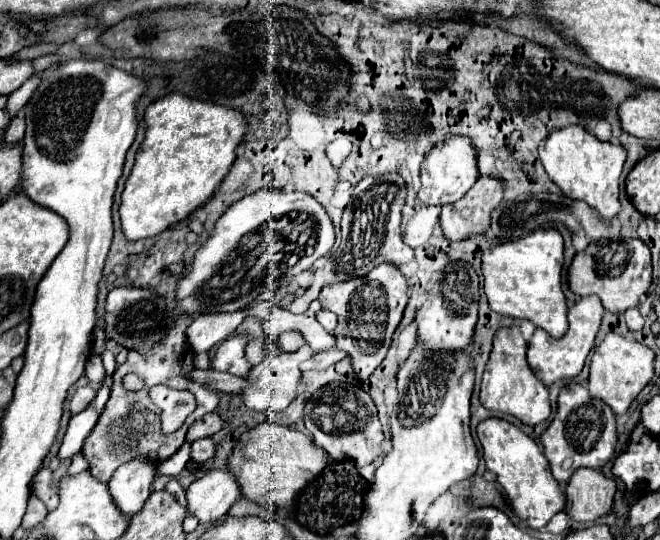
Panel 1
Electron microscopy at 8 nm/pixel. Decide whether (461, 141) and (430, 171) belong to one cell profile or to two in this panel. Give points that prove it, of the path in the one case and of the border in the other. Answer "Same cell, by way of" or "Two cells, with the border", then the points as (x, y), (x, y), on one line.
Same cell, by way of (445, 157)

